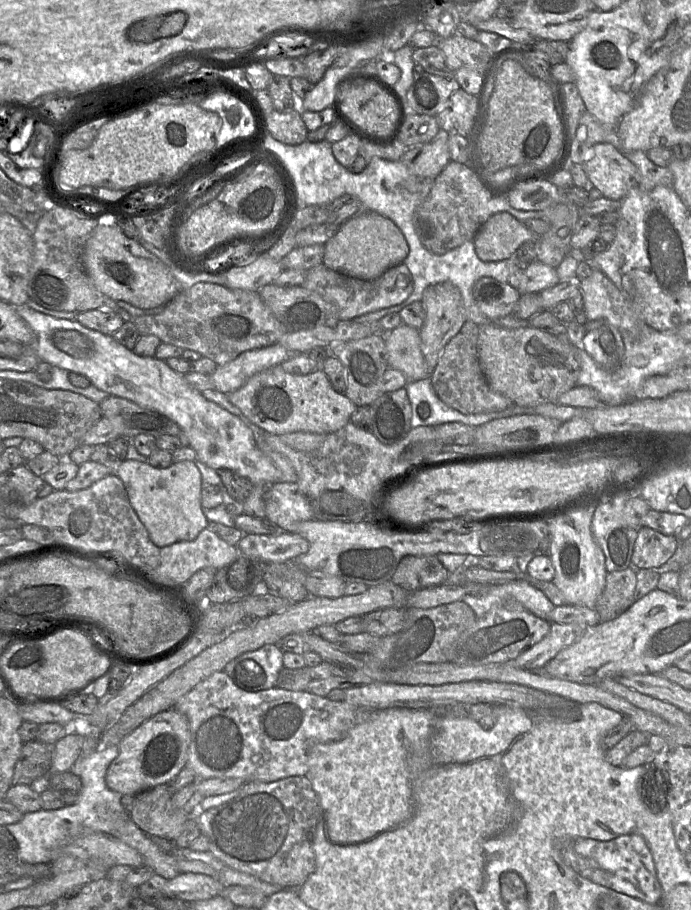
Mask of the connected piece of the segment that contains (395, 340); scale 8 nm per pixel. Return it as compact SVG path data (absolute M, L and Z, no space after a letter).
M401 323L399 327L384 334L389 368L401 371L408 382L430 377L418 329Z

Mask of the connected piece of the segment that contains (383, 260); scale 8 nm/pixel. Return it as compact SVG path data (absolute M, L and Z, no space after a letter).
M362 211L343 223L326 242L323 264L336 272L362 280L375 280L388 269L403 263L409 254L409 245L401 229L391 219L374 211Z

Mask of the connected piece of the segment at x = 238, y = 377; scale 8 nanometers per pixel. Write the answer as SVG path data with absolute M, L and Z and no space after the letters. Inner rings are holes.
M279 342L270 346L243 352L233 361L228 362L223 366L218 366L210 375L214 384L214 390L229 395L241 388L254 375L276 365L282 364L294 354L300 353L291 353Z

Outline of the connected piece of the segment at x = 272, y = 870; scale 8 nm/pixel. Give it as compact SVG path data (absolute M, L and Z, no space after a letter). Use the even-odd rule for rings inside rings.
M292 776L273 782L244 783L236 797L209 810L200 810L197 815L190 817L195 818L201 834L208 838L209 851L237 871L284 889L298 891L315 870L312 843L315 830L322 818L322 806L318 794L306 776Z

